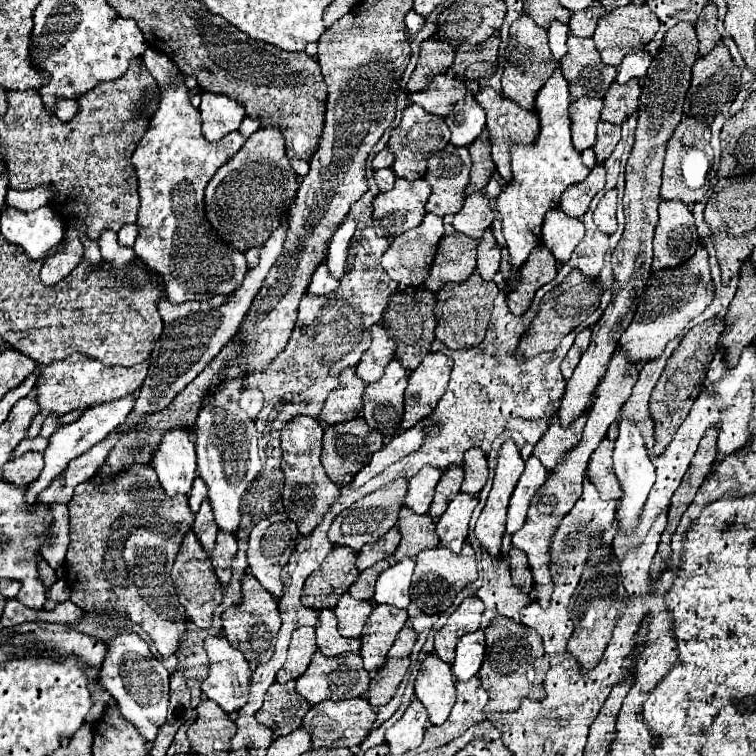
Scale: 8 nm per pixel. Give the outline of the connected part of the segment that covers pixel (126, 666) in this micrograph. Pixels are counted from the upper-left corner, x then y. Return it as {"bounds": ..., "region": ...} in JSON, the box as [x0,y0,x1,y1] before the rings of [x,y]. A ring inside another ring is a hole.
{"bounds":[101,629,169,741],"region":[[[121,629],[111,639],[105,639],[107,653],[101,665],[101,685],[109,695],[117,701],[121,715],[139,729],[139,733],[153,741],[159,725],[165,723],[167,717],[167,701],[169,701],[169,671],[161,665],[161,661],[149,651],[149,645],[131,629]]]}

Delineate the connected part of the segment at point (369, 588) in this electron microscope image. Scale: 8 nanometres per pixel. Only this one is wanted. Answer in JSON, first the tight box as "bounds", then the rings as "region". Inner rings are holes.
{"bounds":[349,559,389,599],"region":[[[383,559],[383,561],[377,561],[373,567],[365,569],[359,573],[357,581],[351,585],[349,593],[355,597],[355,599],[371,599],[373,597],[373,587],[375,587],[375,581],[379,577],[381,571],[385,571],[389,567],[389,561]]]}

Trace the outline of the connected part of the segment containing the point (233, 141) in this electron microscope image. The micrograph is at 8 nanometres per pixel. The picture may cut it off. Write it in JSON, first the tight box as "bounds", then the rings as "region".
{"bounds":[131,49,247,303],"region":[[[147,49],[143,53],[143,63],[145,63],[147,71],[153,75],[153,79],[157,81],[157,85],[161,87],[161,105],[159,105],[157,113],[153,115],[149,129],[145,131],[141,141],[137,143],[137,149],[131,157],[137,177],[139,177],[139,197],[141,197],[139,219],[137,219],[137,225],[141,229],[139,229],[133,249],[135,249],[137,257],[149,269],[159,273],[159,277],[163,279],[167,299],[171,303],[207,301],[213,295],[229,295],[243,281],[245,271],[247,271],[247,263],[245,263],[245,255],[231,249],[229,245],[221,243],[217,239],[217,235],[213,233],[211,225],[207,223],[207,219],[203,215],[203,189],[205,189],[207,181],[215,175],[215,171],[225,161],[229,161],[229,157],[233,157],[237,153],[237,149],[243,147],[245,137],[241,133],[229,133],[217,143],[207,141],[201,133],[199,109],[195,109],[191,105],[189,89],[185,89],[185,75],[179,71],[175,61],[155,49]]]}

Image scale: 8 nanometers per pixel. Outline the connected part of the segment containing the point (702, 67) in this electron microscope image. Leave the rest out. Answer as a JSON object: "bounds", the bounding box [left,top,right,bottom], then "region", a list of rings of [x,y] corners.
{"bounds":[683,43,741,125],"region":[[[719,43],[719,45],[715,45],[715,49],[709,55],[697,59],[691,75],[693,77],[691,77],[689,93],[685,97],[683,115],[703,119],[707,125],[711,125],[715,121],[715,117],[719,117],[719,115],[723,115],[731,109],[737,95],[741,93],[741,71],[733,63],[733,59],[729,55],[729,49]]]}

